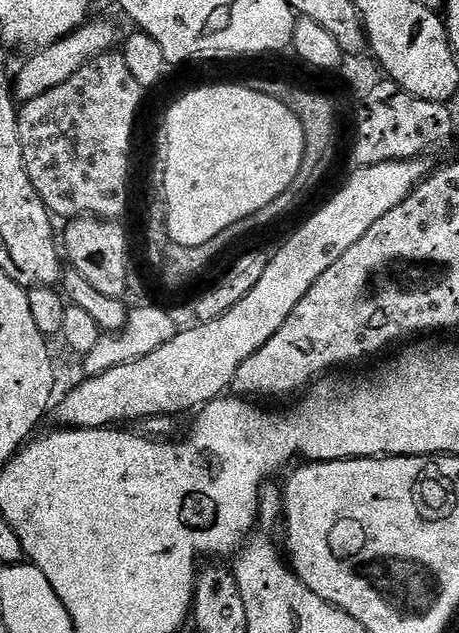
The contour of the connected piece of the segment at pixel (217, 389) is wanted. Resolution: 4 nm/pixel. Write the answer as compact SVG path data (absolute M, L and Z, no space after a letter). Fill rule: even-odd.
M410 158L409 160L401 160L400 162L386 162L385 164L373 164L372 166L358 167L354 172L355 175L300 228L296 234L291 234L287 238L287 243L280 248L276 254L272 253L267 259L267 267L265 273L261 275L261 280L257 280L257 285L253 287L253 292L249 292L249 296L245 296L245 300L237 300L237 304L233 304L233 308L229 308L229 312L225 312L221 316L217 316L217 320L209 320L208 322L199 322L191 326L188 330L180 329L167 344L163 344L156 351L150 352L149 355L141 356L139 359L133 359L131 362L124 362L119 367L109 368L108 371L101 372L99 375L84 377L80 386L75 386L63 399L56 401L53 406L53 414L55 410L55 418L60 427L74 428L76 430L102 430L110 427L112 424L131 424L127 422L135 422L147 418L161 417L163 415L178 416L186 410L190 412L198 411L207 405L214 398L220 397L224 393L223 390L232 385L237 376L237 368L241 368L241 364L245 364L245 360L249 360L249 356L253 356L253 352L257 352L257 348L261 348L261 344L265 344L265 340L273 337L273 332L277 332L277 328L281 328L281 324L285 324L285 320L289 316L289 312L293 312L293 308L297 308L297 304L301 304L301 300L305 300L305 292L309 292L309 288L313 288L313 284L317 284L317 280L321 280L321 276L325 276L325 272L329 272L329 268L333 268L333 264L337 264L337 260L341 260L341 256L345 252L349 252L349 248L353 248L353 244L357 244L357 240L361 240L361 236L365 236L365 232L369 232L369 228L373 228L373 224L377 224L377 220L381 220L381 216L385 216L385 212L393 212L393 208L397 208L397 204L401 204L415 190L415 187L427 177L429 167L426 166L423 158Z

